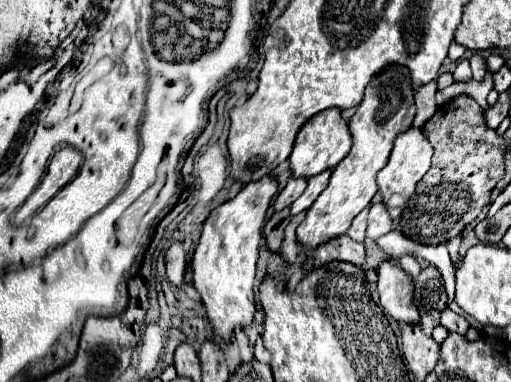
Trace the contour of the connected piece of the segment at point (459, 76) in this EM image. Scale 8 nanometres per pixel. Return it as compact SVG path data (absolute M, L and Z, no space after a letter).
M462 59L456 67L456 71L452 73L454 75L454 83L466 83L472 79L472 71L470 71L470 63L466 59Z

